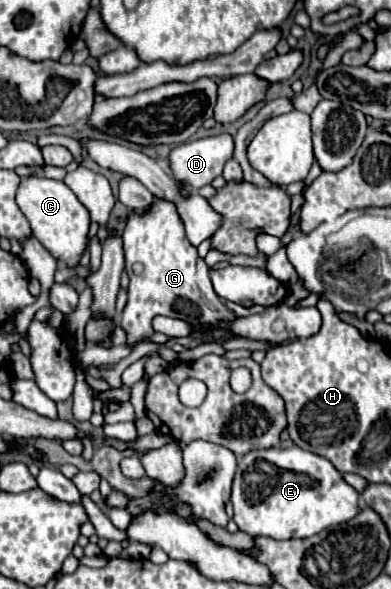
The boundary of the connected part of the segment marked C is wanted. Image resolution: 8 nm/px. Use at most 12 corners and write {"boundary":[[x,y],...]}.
{"boundary":[[24,177],[16,203],[56,261],[76,267],[90,213],[62,181]]}

